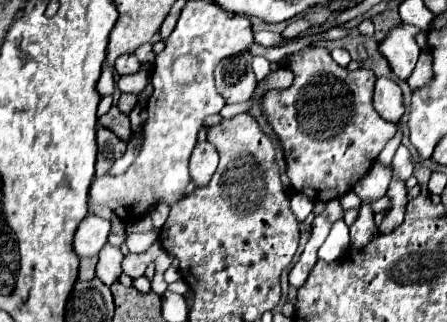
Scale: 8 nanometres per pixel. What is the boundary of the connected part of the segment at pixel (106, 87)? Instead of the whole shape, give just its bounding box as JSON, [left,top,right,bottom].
[97,67,115,95]

